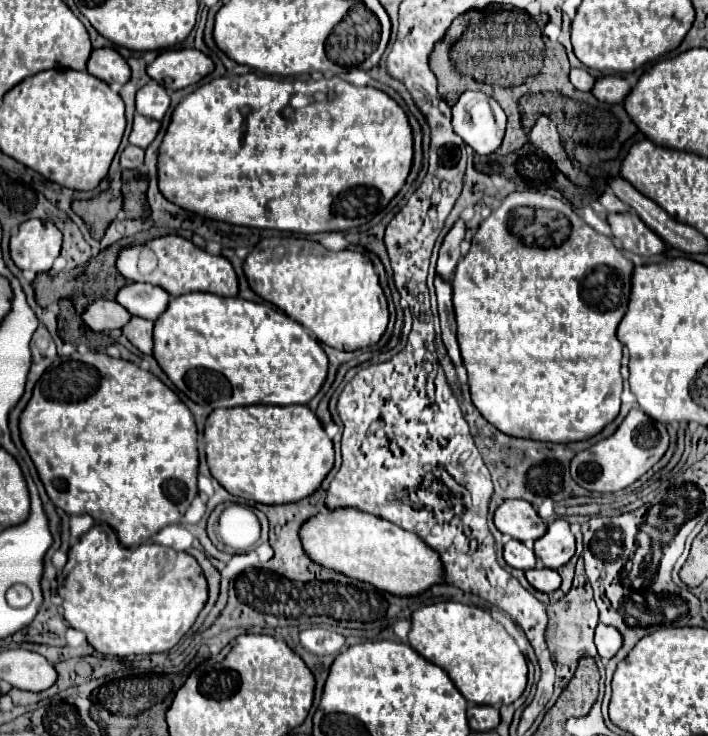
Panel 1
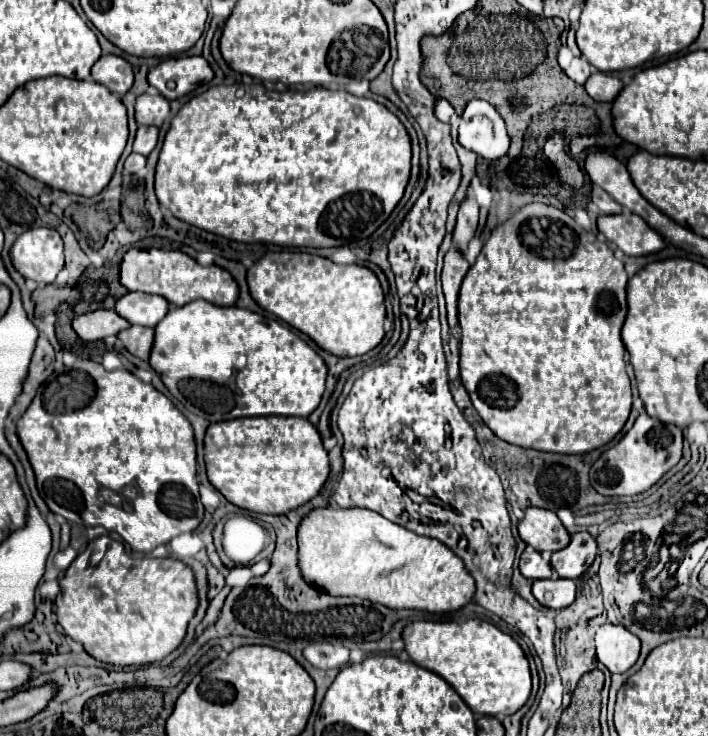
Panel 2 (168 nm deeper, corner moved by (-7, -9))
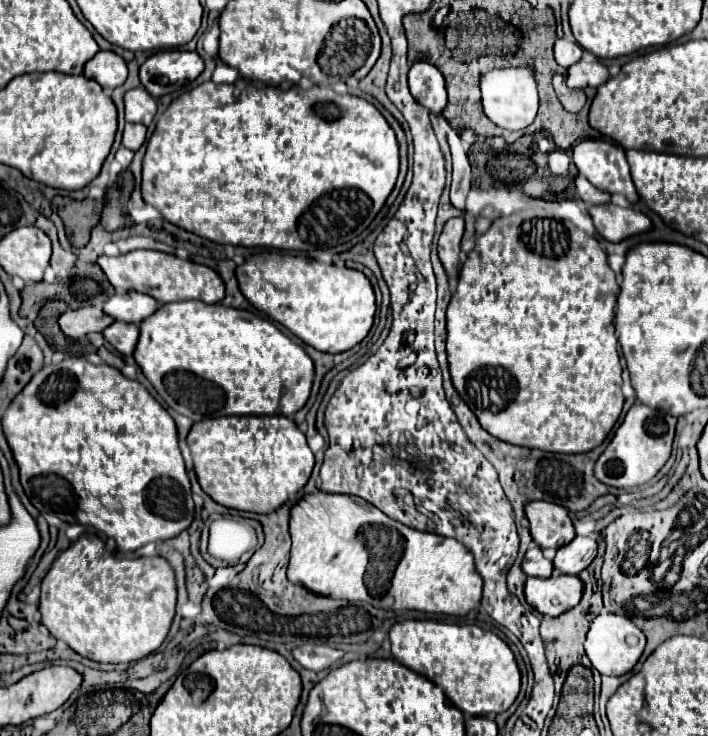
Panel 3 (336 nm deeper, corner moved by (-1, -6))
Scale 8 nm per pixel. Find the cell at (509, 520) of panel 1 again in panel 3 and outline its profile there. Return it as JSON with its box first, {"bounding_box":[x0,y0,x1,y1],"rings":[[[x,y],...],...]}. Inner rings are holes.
{"bounding_box":[524,502,574,568],"rings":[[[530,502],[524,510],[530,522],[532,542],[540,546],[542,556],[550,560],[554,568],[553,559],[558,548],[574,538],[574,526],[568,510],[552,502]]]}

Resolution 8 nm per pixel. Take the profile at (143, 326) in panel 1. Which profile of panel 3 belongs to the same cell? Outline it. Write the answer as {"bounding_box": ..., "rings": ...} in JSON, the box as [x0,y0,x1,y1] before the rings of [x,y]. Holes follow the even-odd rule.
{"bounding_box":[104,322,140,356],"rings":[[[114,322],[112,326],[108,326],[104,332],[104,338],[120,352],[126,356],[134,354],[134,348],[138,344],[138,336],[140,336],[140,328],[136,324],[128,324],[128,322]]]}

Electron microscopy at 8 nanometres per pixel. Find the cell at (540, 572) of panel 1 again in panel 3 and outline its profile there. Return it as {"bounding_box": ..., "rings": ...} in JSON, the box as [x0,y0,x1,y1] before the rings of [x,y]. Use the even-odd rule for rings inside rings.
{"bounding_box":[526,572,582,616],"rings":[[[554,572],[550,578],[526,580],[526,602],[542,614],[558,616],[574,608],[582,598],[582,580]]]}

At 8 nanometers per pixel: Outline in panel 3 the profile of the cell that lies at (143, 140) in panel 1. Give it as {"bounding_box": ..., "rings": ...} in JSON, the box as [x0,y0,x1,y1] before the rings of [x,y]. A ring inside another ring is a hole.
{"bounding_box":[122,124,146,150],"rings":[[[126,124],[126,130],[124,130],[124,140],[122,144],[130,150],[138,150],[146,140],[146,126],[144,124]]]}

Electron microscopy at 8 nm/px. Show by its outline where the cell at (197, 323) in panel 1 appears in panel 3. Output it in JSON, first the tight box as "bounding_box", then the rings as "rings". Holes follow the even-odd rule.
{"bounding_box":[134,300,314,422],"rings":[[[200,300],[162,304],[148,320],[140,324],[140,340],[134,358],[164,402],[194,422],[214,416],[250,414],[292,418],[306,404],[314,380],[314,364],[310,356],[270,320],[258,318],[248,310],[236,310],[222,304],[204,304]]]}

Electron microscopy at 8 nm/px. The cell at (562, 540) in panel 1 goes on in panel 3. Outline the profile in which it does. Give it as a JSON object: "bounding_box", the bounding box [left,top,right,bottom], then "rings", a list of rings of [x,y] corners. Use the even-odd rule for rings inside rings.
{"bounding_box":[554,536,596,576],"rings":[[[576,536],[570,544],[558,548],[554,556],[554,568],[562,574],[578,576],[596,558],[596,540]]]}

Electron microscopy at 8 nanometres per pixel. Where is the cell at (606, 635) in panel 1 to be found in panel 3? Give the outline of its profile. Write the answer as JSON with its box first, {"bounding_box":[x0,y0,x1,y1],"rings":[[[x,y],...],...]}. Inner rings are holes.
{"bounding_box":[584,614,646,676],"rings":[[[618,614],[596,616],[588,630],[586,642],[584,642],[586,656],[590,658],[592,666],[600,674],[606,674],[606,676],[622,676],[626,672],[630,672],[634,668],[634,664],[638,662],[644,646],[646,646],[646,638],[640,632],[640,628],[636,628],[630,620],[626,620],[624,616],[618,616]]]}

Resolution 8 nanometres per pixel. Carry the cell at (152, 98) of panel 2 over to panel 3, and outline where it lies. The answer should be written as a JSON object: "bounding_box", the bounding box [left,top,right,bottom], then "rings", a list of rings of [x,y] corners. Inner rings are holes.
{"bounding_box":[124,86,156,126],"rings":[[[142,86],[128,90],[124,94],[124,104],[126,104],[126,122],[140,122],[148,126],[156,114],[156,102]]]}

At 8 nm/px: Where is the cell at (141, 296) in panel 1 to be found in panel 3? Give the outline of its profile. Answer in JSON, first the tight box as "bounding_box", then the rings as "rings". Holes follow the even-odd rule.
{"bounding_box":[104,292,158,324],"rings":[[[124,292],[124,294],[114,294],[106,304],[104,312],[112,316],[114,320],[122,322],[134,322],[140,324],[148,316],[152,316],[158,308],[158,302],[152,296],[140,294],[140,292]]]}

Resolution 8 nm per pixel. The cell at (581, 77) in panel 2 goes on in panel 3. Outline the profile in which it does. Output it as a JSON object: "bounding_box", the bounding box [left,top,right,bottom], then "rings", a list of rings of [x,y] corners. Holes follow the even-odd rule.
{"bounding_box":[554,40,584,68],"rings":[[[558,40],[556,46],[554,46],[554,56],[556,56],[556,62],[562,68],[570,68],[570,64],[576,64],[578,60],[582,60],[584,52],[582,52],[582,48],[576,42]]]}

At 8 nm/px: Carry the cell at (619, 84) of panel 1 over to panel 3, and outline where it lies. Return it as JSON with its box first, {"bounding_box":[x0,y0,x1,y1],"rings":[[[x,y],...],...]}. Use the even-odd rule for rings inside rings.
{"bounding_box":[566,62,610,88],"rings":[[[576,62],[574,66],[570,66],[568,70],[568,78],[566,84],[570,88],[598,88],[602,86],[606,80],[610,80],[610,72],[606,66],[602,66],[600,62]]]}

